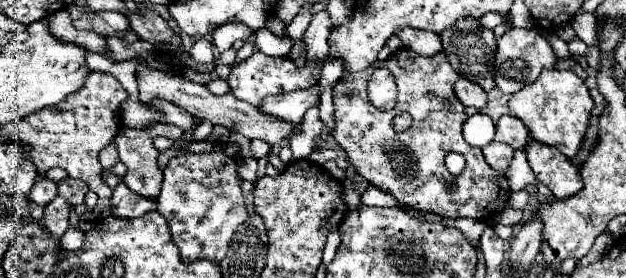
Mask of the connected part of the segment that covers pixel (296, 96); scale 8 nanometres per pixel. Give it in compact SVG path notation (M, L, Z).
M314 85L310 89L292 91L284 95L268 95L258 109L264 109L264 113L276 115L276 119L284 119L288 123L298 125L306 109L312 107L312 103L316 103L318 97L320 97L320 87Z

